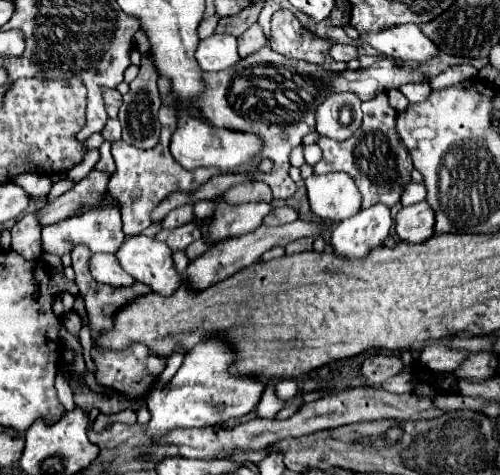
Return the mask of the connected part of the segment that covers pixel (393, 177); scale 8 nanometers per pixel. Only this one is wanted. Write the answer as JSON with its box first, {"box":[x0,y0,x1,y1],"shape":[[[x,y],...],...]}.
{"box":[314,93,414,209],"shape":[[[378,93],[372,101],[362,103],[362,111],[364,111],[364,123],[350,139],[340,143],[328,137],[318,139],[318,145],[324,151],[324,155],[318,161],[318,165],[314,165],[314,173],[322,175],[330,171],[346,171],[348,175],[354,177],[362,193],[362,209],[368,209],[376,203],[394,207],[400,201],[406,185],[412,181],[410,173],[414,169],[408,149],[394,129],[396,111],[390,107],[386,93]]]}

